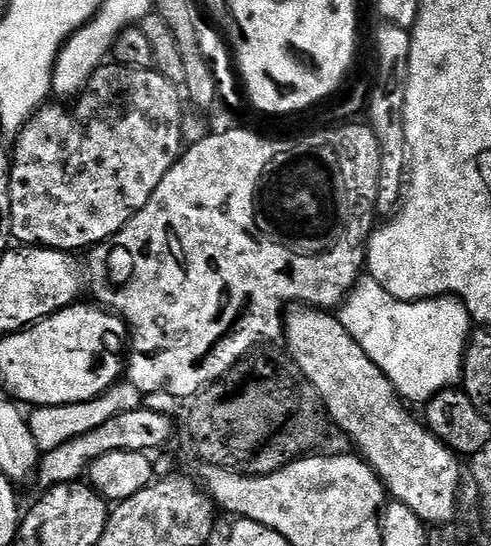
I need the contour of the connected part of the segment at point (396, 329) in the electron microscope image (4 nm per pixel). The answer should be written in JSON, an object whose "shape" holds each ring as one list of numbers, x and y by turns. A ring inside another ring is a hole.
{"shape":[[363,276,349,291,337,312,337,317,348,334,359,344,372,362,392,384,398,397,406,403,423,406,439,391,452,389,461,381,462,360,473,328,473,321,465,305,452,296,425,298,423,301,405,302,387,293,375,279]]}

